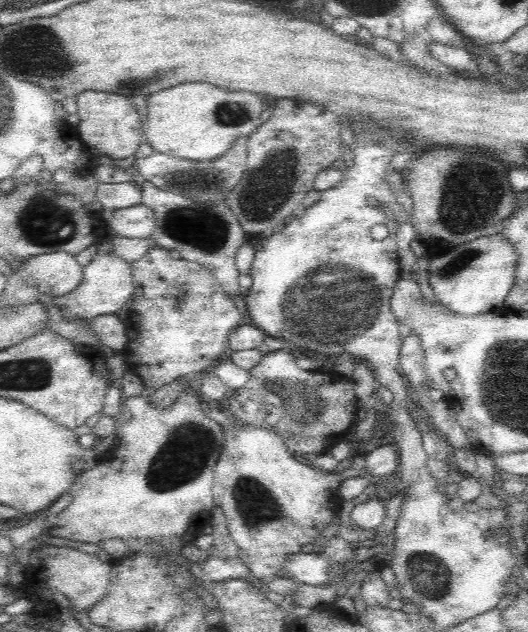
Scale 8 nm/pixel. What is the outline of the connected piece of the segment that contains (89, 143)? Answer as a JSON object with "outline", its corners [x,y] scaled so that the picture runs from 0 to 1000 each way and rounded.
{"outline":[[[167,142],[142,155],[148,165],[146,179],[152,195],[148,206],[152,223],[182,248],[201,245],[216,253],[252,248],[275,206],[269,185],[263,184],[250,158],[231,149],[212,146],[180,146]]]}

